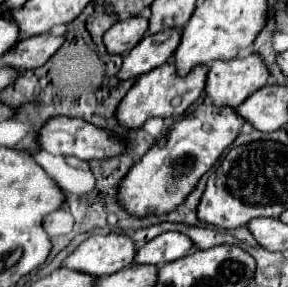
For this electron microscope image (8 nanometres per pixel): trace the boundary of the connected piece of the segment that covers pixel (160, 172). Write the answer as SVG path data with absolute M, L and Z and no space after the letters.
M201 104L193 114L179 118L163 140L155 142L147 154L131 166L127 176L119 184L117 202L119 206L137 218L151 214L167 214L193 192L201 176L219 160L223 150L237 138L239 128L245 124L233 108L217 108Z

